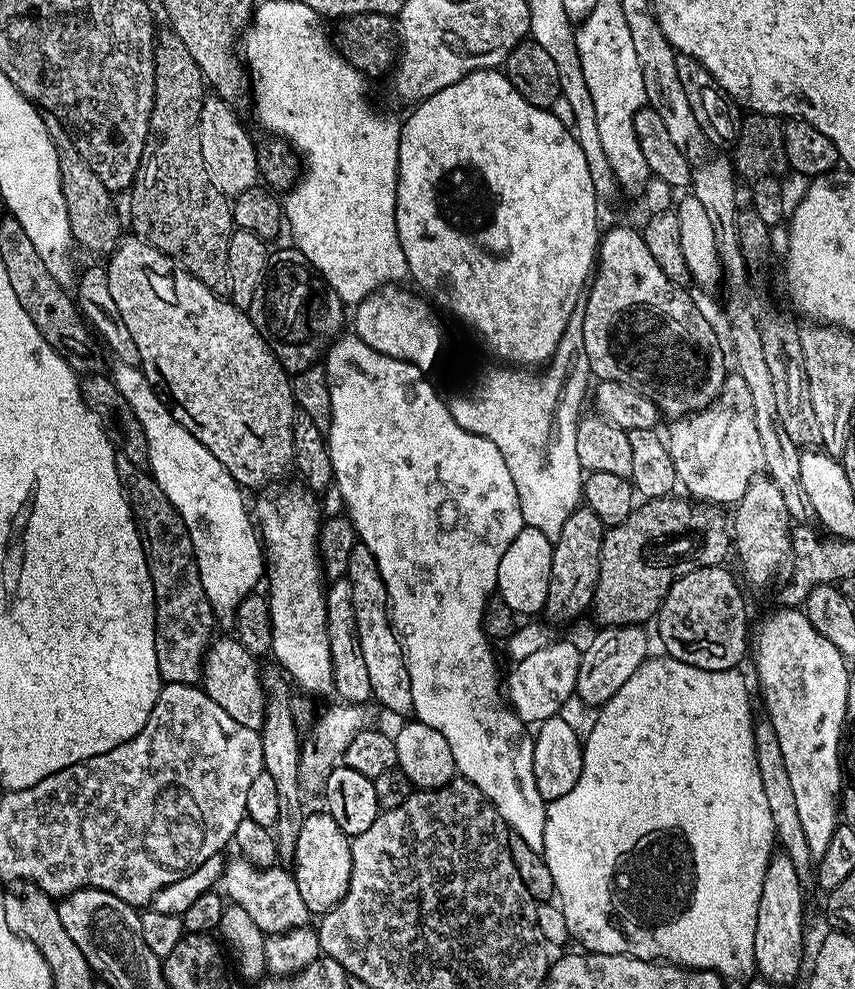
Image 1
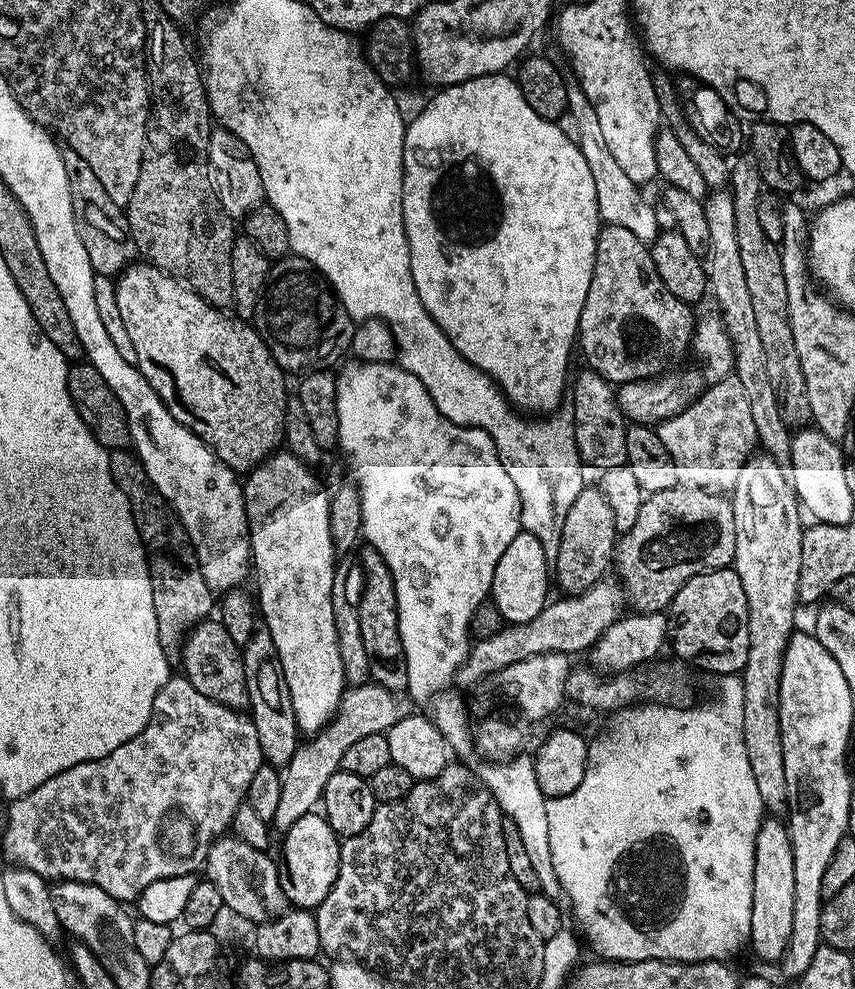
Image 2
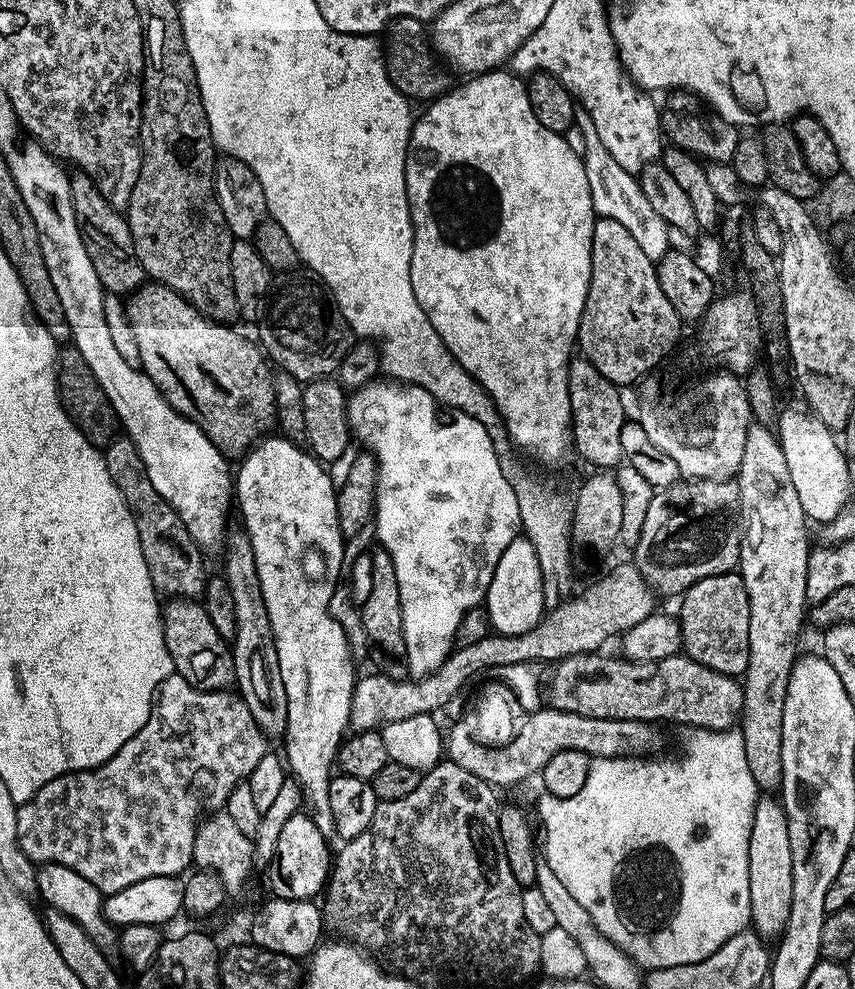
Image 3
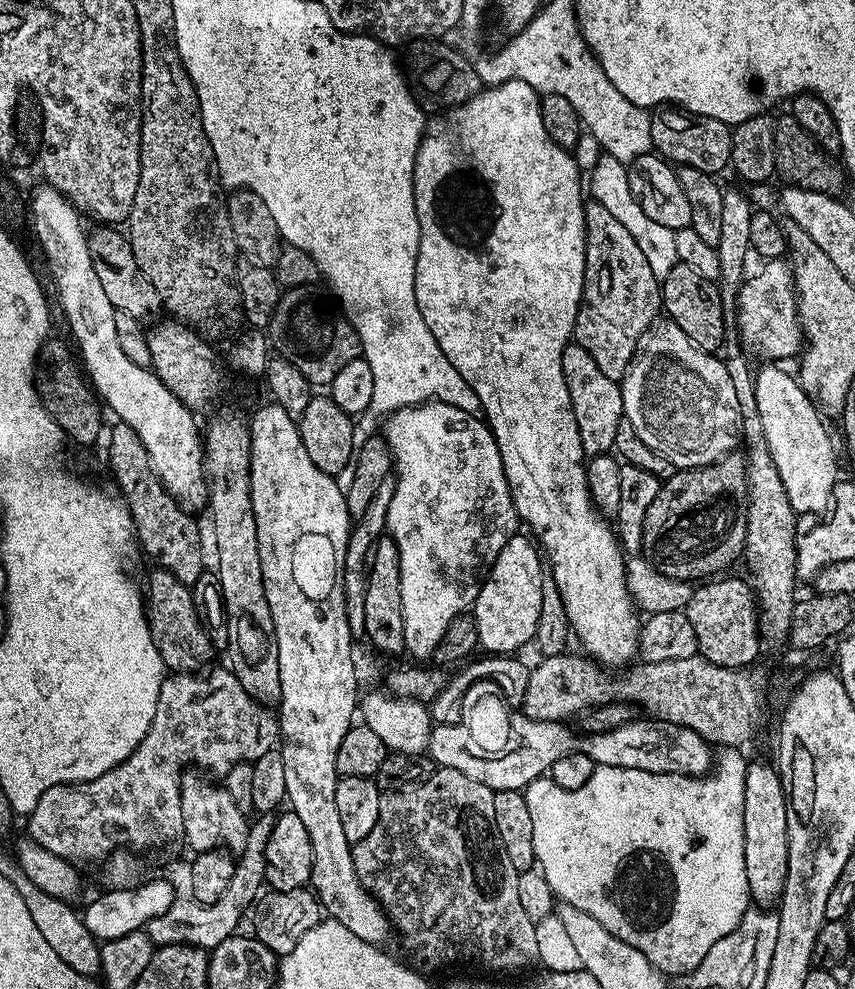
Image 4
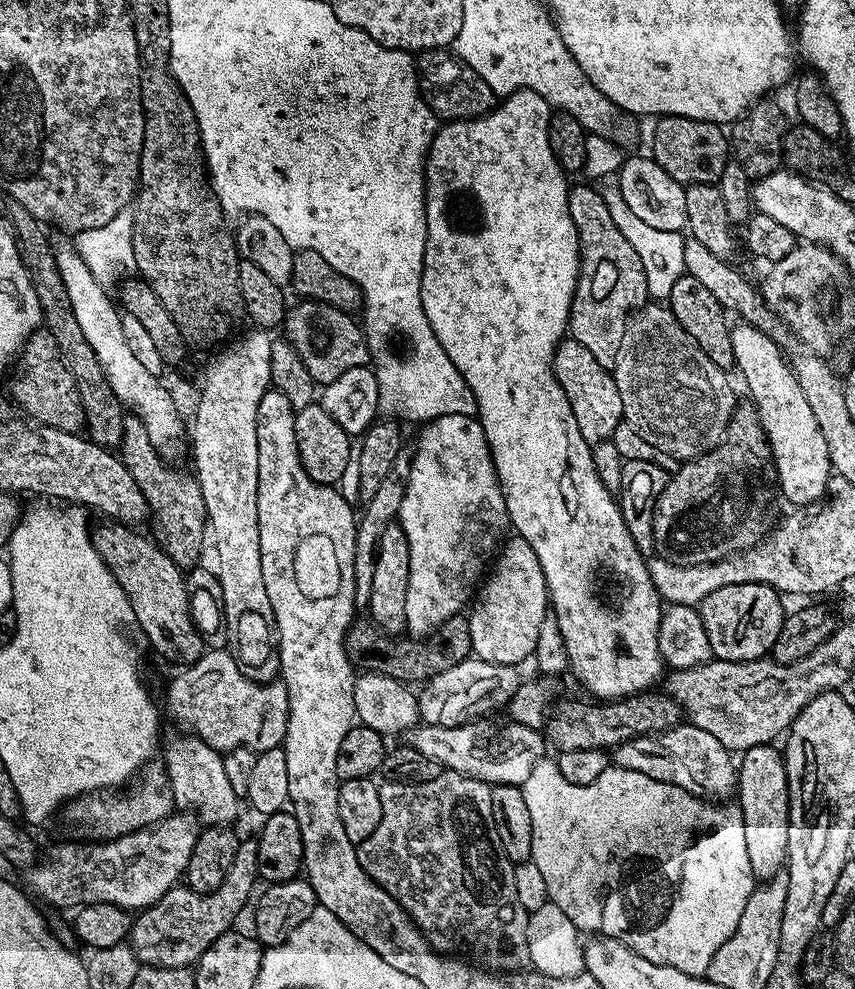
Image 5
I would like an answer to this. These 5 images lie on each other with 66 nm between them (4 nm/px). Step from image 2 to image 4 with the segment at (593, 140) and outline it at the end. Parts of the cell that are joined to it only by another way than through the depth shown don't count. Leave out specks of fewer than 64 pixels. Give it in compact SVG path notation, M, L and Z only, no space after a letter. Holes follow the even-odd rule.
M600 154L596 165L592 168L592 173L589 176L587 173L586 188L591 199L606 206L606 210L610 210L610 214L614 214L614 218L618 218L618 222L622 222L622 226L626 226L626 230L630 230L630 238L634 238L638 242L638 247L642 249L642 254L646 254L646 262L650 262L650 270L654 270L656 279L663 282L666 274L678 262L675 248L676 232L654 222L654 218L646 218L646 210L642 210L640 203L632 197L628 169L625 164L613 156Z

